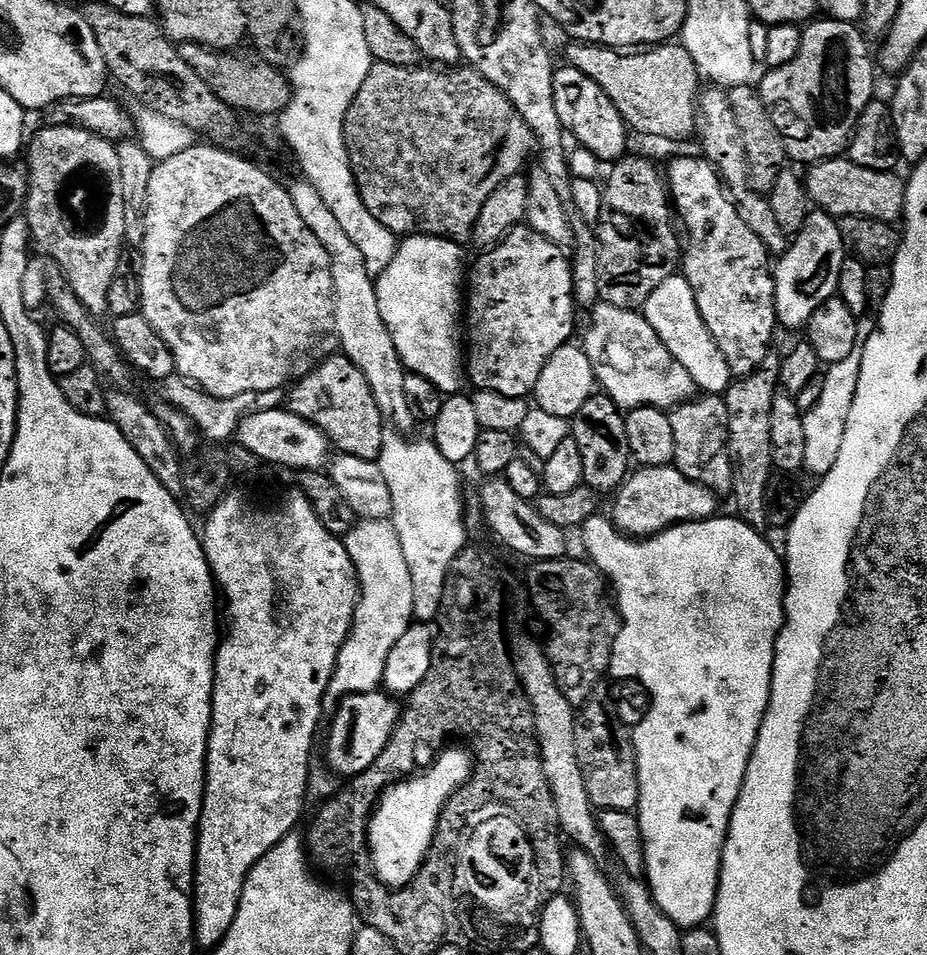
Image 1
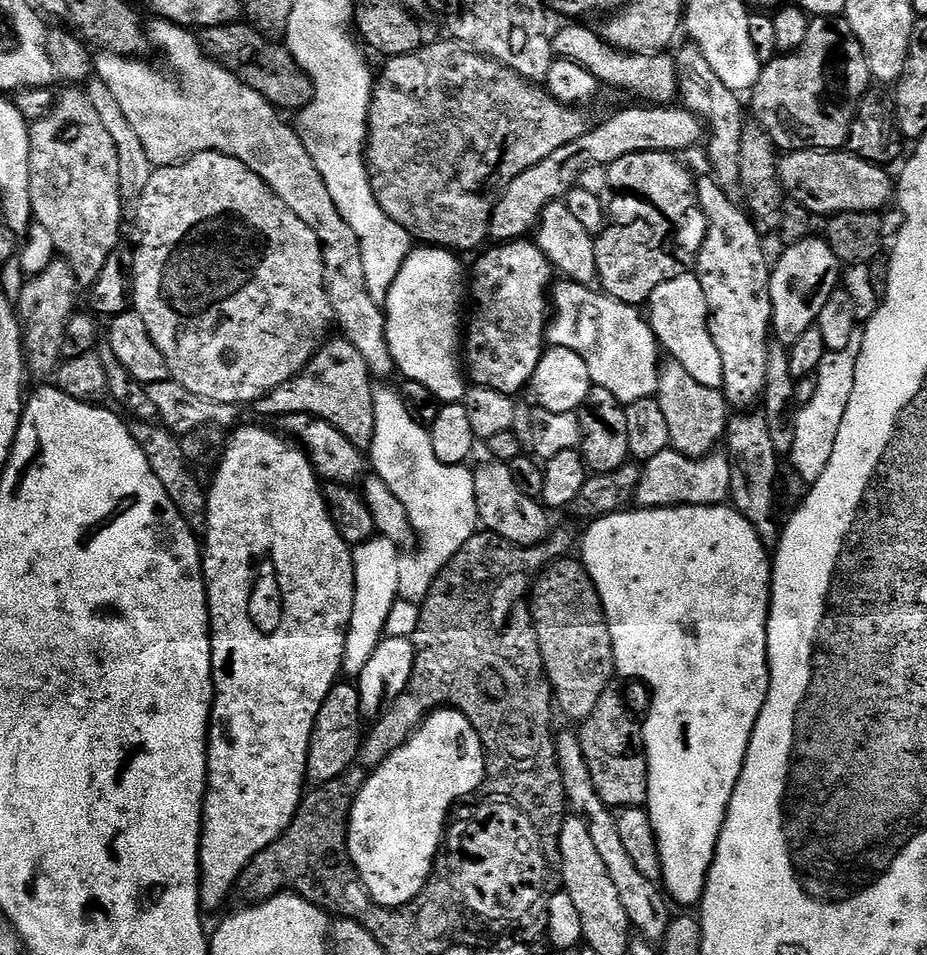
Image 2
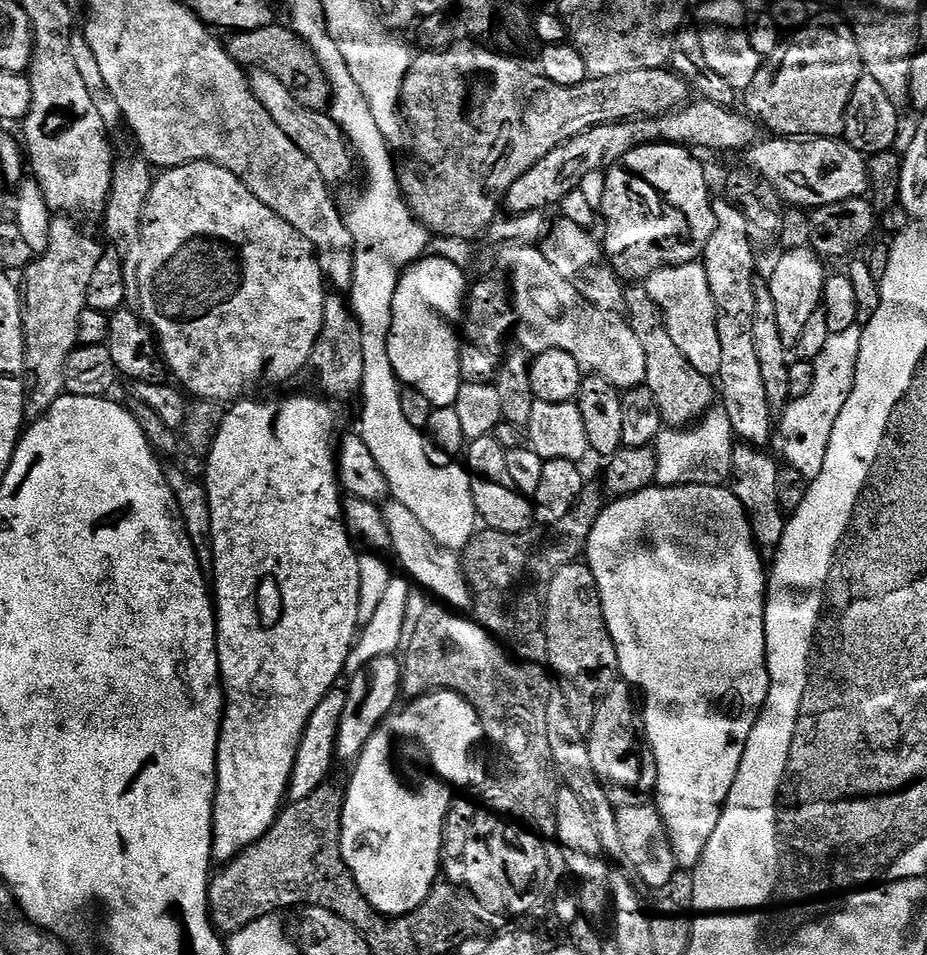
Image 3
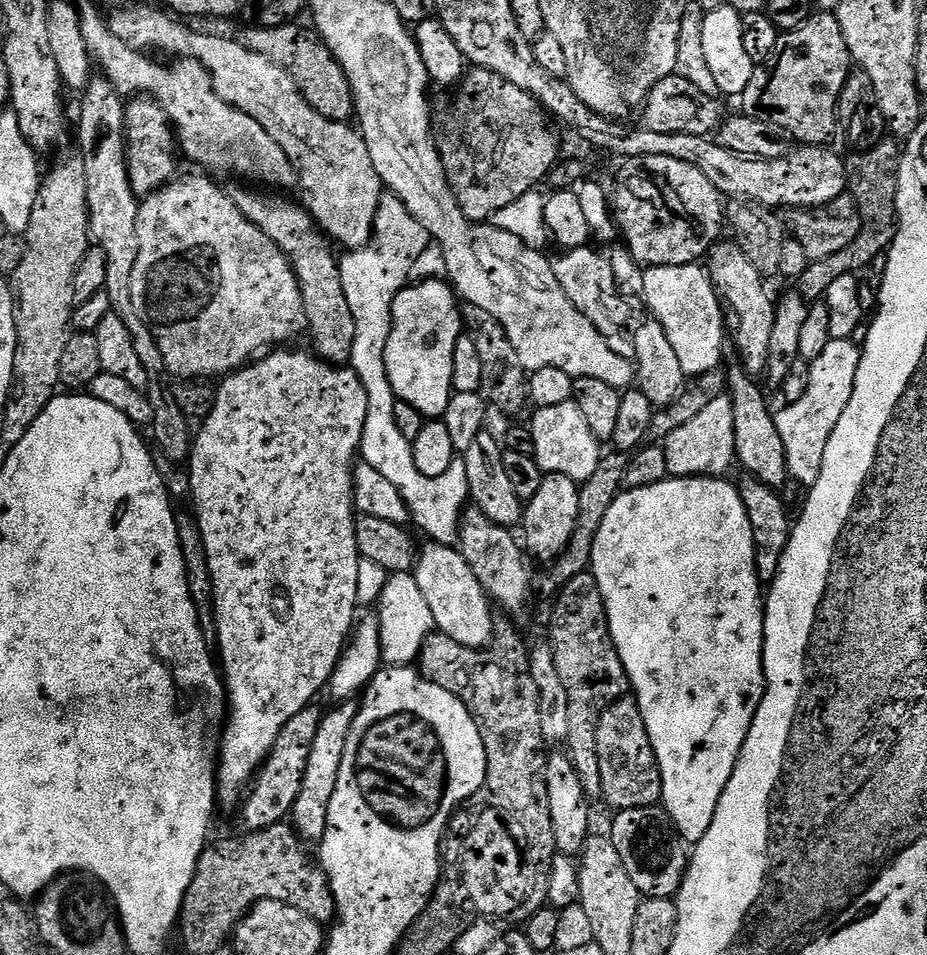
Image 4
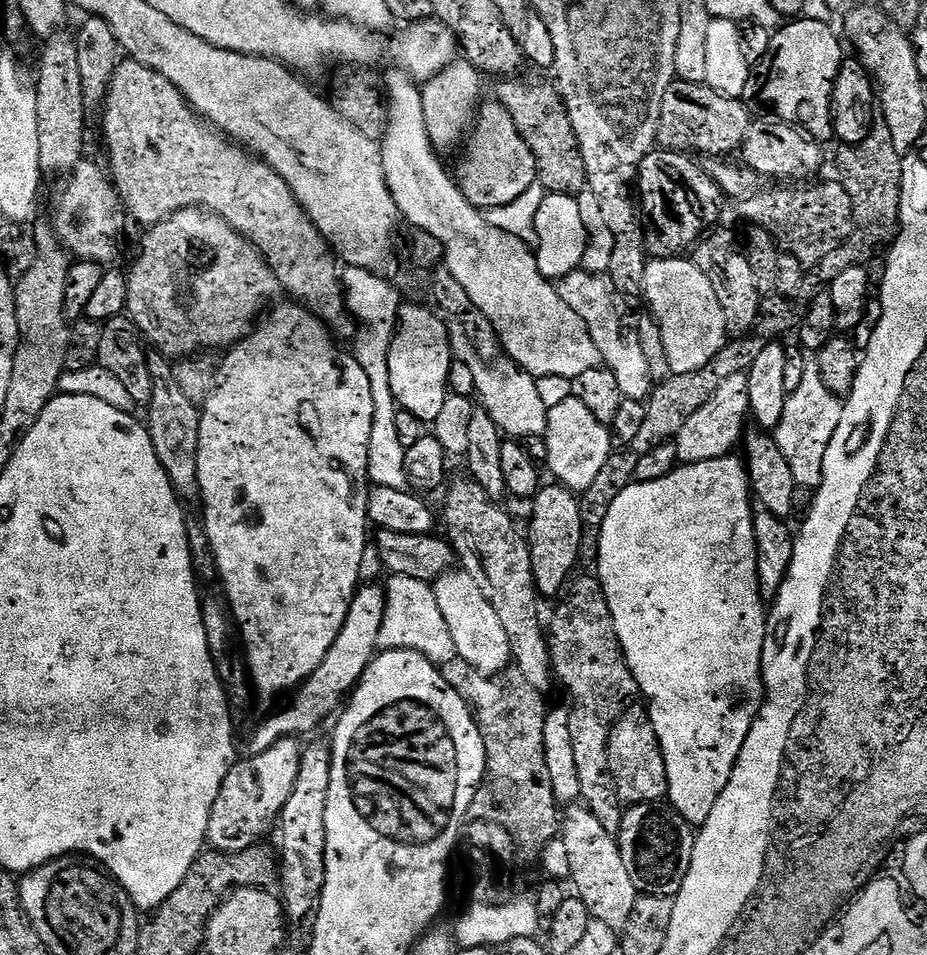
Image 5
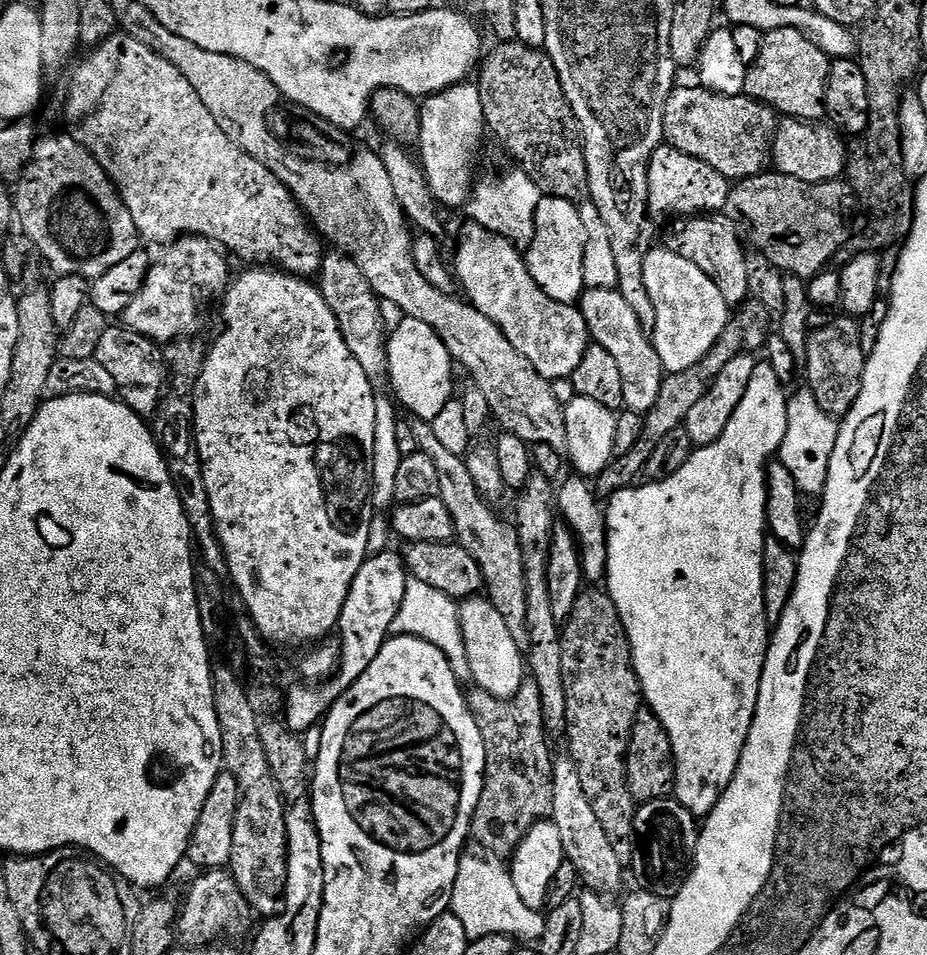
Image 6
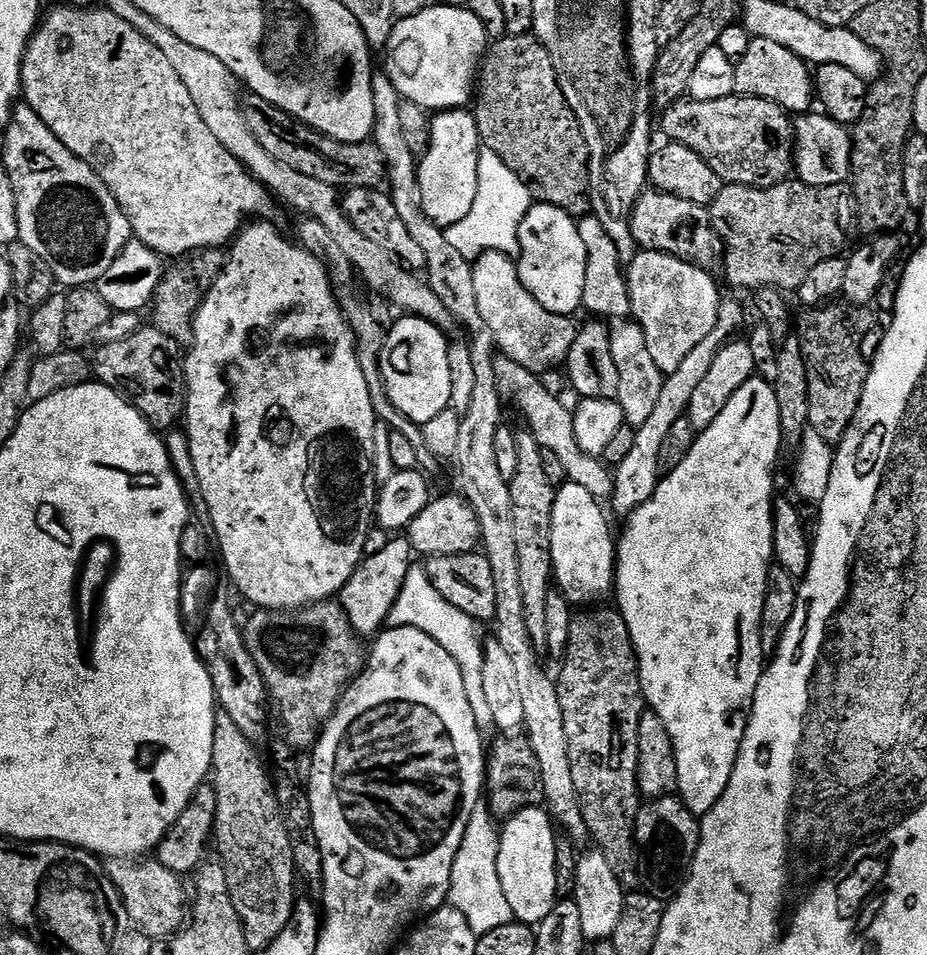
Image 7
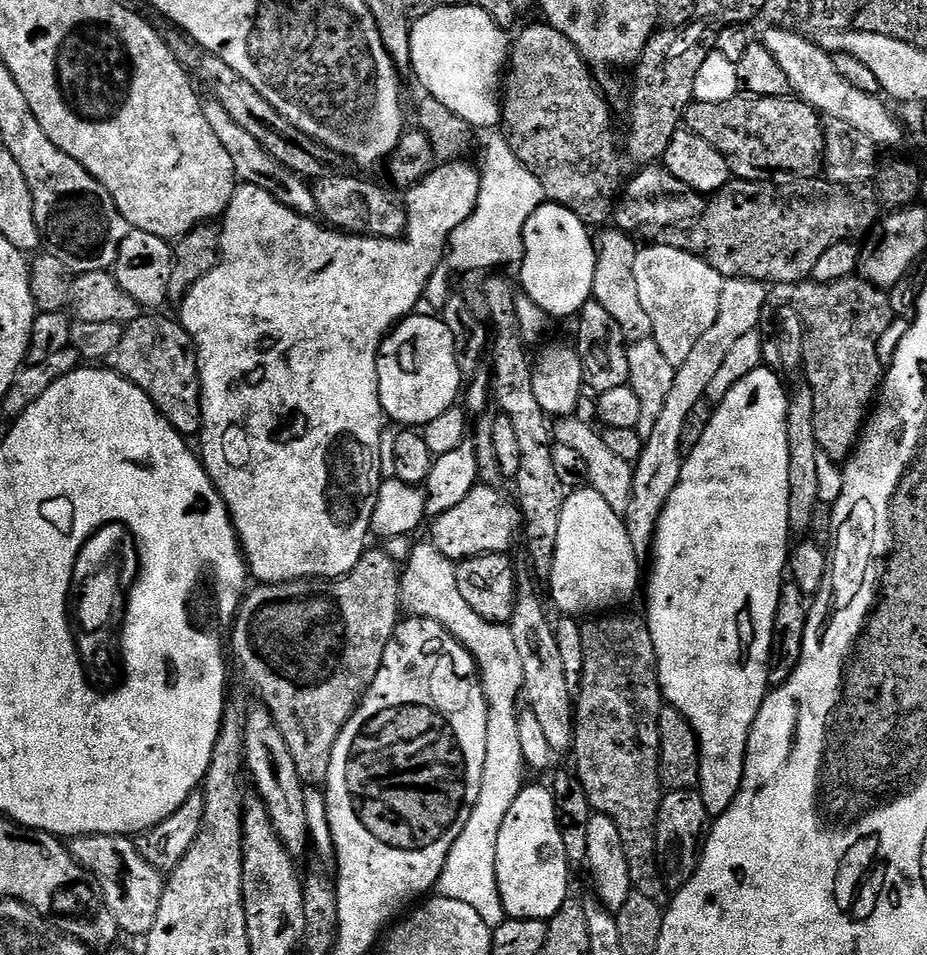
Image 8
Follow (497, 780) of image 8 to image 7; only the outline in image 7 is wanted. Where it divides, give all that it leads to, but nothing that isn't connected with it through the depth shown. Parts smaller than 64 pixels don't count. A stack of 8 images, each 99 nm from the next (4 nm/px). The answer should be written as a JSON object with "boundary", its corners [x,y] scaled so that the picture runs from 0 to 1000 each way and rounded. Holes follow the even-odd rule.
{"boundary":[[[449,593],[439,603],[434,622],[419,644],[417,657],[449,658],[464,664],[501,697],[504,696],[504,692],[509,693],[512,689],[515,692],[522,676],[521,671],[518,672],[518,664],[510,648],[512,646],[506,640],[494,636],[474,619],[460,595],[457,597]],[[510,857],[501,874],[498,886],[488,908],[488,927],[483,933],[487,950],[493,951],[507,965],[513,977],[537,974],[537,970],[553,966],[552,950],[542,932],[539,918],[539,871],[526,859]]]}

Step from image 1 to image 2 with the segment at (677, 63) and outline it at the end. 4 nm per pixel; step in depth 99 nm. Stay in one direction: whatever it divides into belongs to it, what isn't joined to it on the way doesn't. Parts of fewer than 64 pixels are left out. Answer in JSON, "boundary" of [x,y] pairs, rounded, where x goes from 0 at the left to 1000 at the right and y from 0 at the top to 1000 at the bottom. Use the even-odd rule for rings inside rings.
{"boundary":[[[613,23],[609,29],[599,30],[595,38],[595,57],[601,63],[614,63],[641,77],[653,93],[666,92],[687,101],[687,106],[699,111],[721,111],[730,104],[734,83],[729,76],[729,65],[721,57],[700,57],[697,54],[671,54],[653,44],[643,32],[629,29],[629,24]]]}

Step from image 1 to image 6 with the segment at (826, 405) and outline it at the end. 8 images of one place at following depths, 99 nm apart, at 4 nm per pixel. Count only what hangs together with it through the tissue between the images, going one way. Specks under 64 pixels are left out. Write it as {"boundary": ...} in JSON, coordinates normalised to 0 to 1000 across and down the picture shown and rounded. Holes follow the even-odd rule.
{"boundary":[[[875,408],[866,409],[859,412],[855,409],[850,420],[848,459],[841,468],[839,482],[848,488],[848,492],[852,492],[863,516],[888,520],[889,510],[895,496],[895,480],[904,463],[906,445],[903,437],[891,434],[891,429],[882,425],[882,417],[878,417]]]}

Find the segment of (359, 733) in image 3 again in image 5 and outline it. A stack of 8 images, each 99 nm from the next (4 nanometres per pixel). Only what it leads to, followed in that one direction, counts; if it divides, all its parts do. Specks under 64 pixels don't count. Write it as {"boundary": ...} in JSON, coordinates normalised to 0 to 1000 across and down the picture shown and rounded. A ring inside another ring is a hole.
{"boundary":[[[353,778],[337,779],[327,784],[321,802],[321,817],[304,844],[300,860],[302,892],[300,888],[300,921],[306,957],[312,964],[328,963],[340,956],[345,946],[345,934],[352,919],[352,831],[356,825],[358,784]]]}

